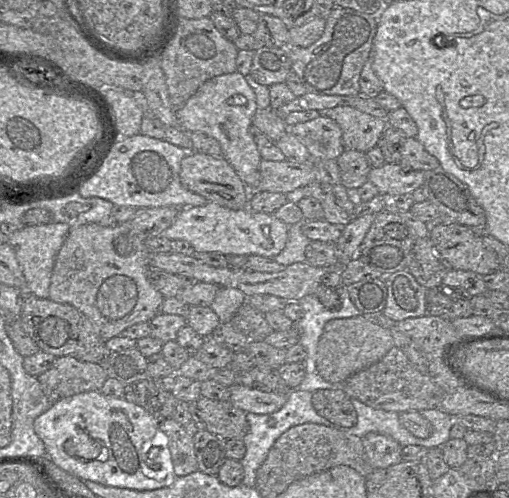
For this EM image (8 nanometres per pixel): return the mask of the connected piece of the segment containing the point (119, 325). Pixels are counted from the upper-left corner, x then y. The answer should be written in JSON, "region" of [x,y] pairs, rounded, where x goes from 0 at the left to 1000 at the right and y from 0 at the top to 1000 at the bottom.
{"region":[[[255,446],[138,456],[108,520],[96,600],[145,614],[212,683],[314,629],[322,596],[291,562],[293,540],[295,506],[283,480],[255,462]]]}

